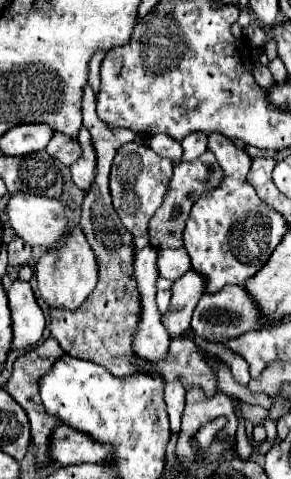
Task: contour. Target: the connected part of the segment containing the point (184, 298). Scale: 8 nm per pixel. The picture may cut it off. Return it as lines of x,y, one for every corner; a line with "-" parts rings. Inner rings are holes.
189,270
179,278
171,288
171,302
169,310
163,314
161,322
171,338
179,338
191,328
191,316
193,310
203,296
203,278

